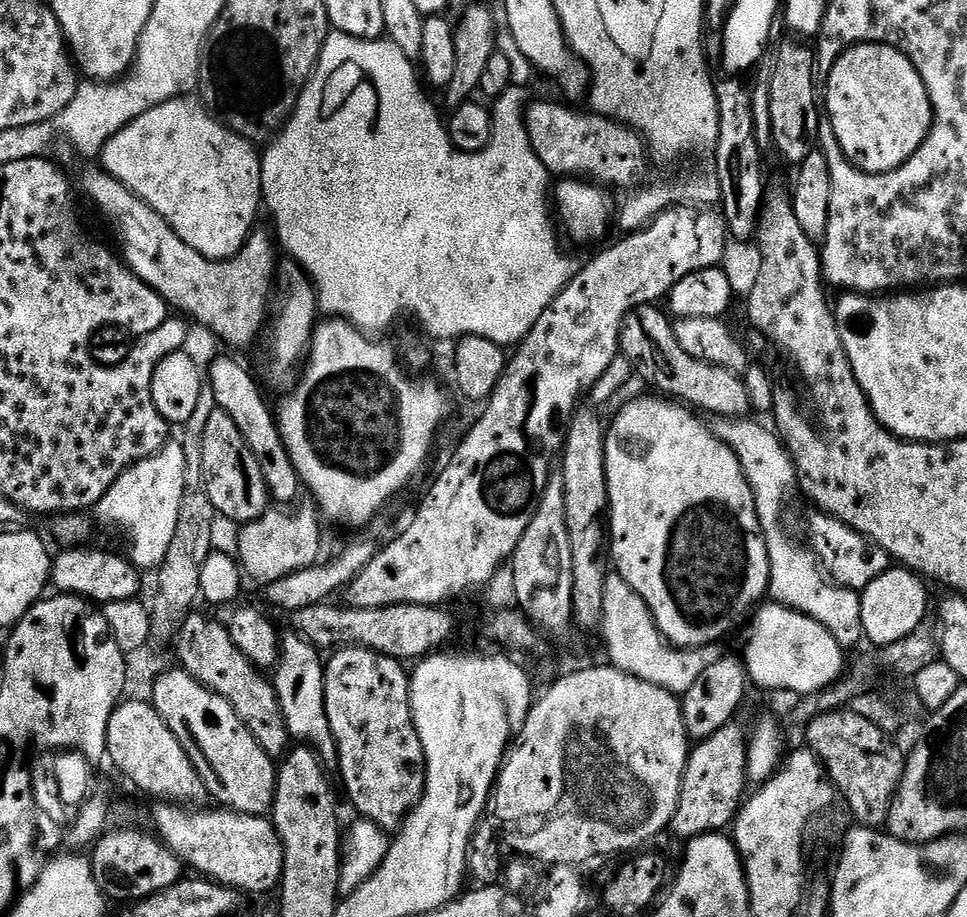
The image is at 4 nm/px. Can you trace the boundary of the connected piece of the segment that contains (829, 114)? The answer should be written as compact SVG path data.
M861 38L853 44L843 45L839 52L840 57L833 62L832 69L828 72L826 120L827 123L828 120L832 123L832 132L844 151L843 159L857 172L865 174L879 173L882 166L888 170L904 166L918 152L918 147L932 128L932 104L926 98L908 100L908 92L904 89L904 72L900 69L901 54L897 48L883 40Z

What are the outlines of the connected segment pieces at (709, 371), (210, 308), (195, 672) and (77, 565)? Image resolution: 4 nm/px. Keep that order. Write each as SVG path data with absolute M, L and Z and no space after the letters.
M656 306L635 308L620 327L618 352L628 360L633 373L637 377L640 375L650 387L657 388L660 391L657 393L677 401L685 400L680 402L689 409L701 408L712 416L720 416L716 418L747 417L750 412L750 397L745 381L741 377L739 380L735 371L719 368L716 364L707 364L705 360L686 354L674 338L673 321L658 309Z
M107 172L86 173L84 192L112 223L120 239L122 260L129 271L148 284L175 311L177 308L185 312L180 313L185 317L193 316L197 325L208 328L227 347L229 344L232 348L244 348L255 342L260 331L260 335L265 331L274 277L278 271L278 248L269 233L268 237L261 230L253 231L238 255L229 260L208 260L190 250L190 246L172 233L171 226L146 201L140 200Z
M189 615L180 624L174 637L176 656L180 659L179 667L194 677L201 686L230 702L239 720L247 726L247 730L258 742L258 746L268 744L268 748L263 750L264 753L273 758L283 757L286 752L284 743L289 743L290 737L280 713L273 681L269 677L267 680L264 677L267 675L250 663L246 654L238 650L238 646L234 646L232 636L223 623L196 615Z
M81 546L61 551L52 562L50 584L57 593L78 596L96 606L135 600L141 594L139 569L133 568L127 559L122 560L110 552L99 552L93 546Z

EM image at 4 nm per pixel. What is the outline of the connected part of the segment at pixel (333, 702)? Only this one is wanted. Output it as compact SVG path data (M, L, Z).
M342 648L329 656L324 665L324 709L336 740L344 792L363 819L383 830L399 829L424 792L424 751L408 701L409 673L401 661L369 648Z

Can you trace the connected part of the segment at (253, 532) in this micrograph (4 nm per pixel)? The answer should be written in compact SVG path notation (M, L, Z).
M307 499L299 501L300 508L294 514L279 514L279 509L272 508L239 529L237 555L247 577L250 575L260 584L267 584L319 561L322 517L315 499Z

